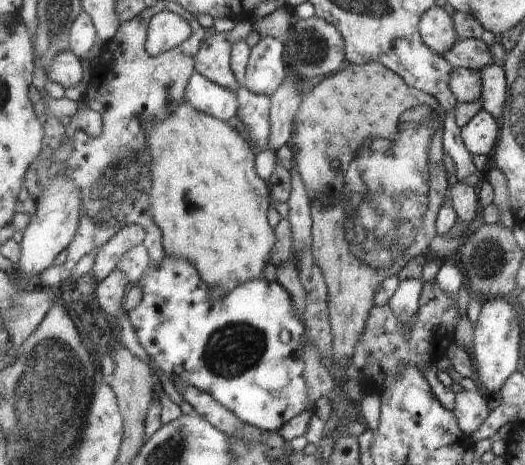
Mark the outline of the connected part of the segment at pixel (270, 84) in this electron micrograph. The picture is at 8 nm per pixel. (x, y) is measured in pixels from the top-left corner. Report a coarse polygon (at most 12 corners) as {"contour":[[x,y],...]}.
{"contour":[[284,42],[251,48],[245,87],[272,95],[289,70]]}

